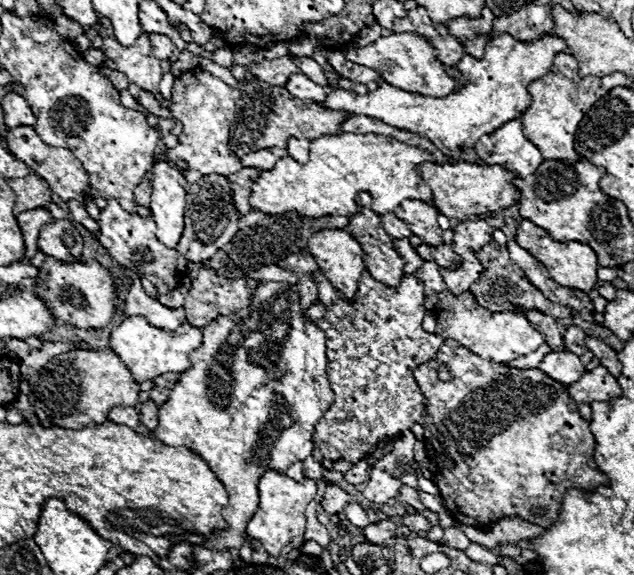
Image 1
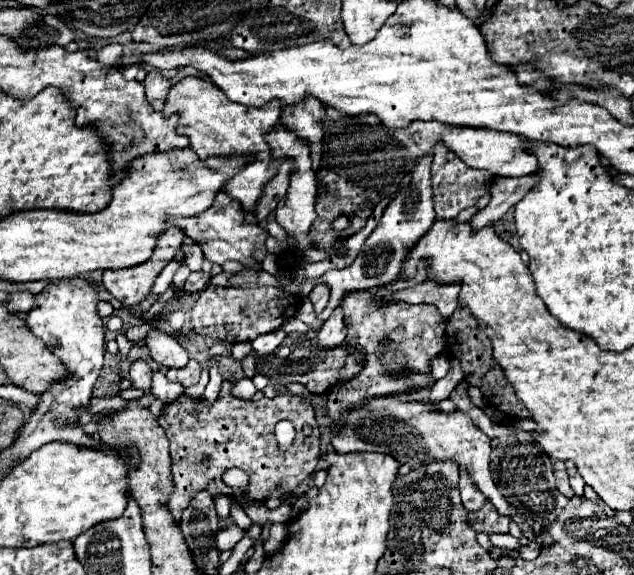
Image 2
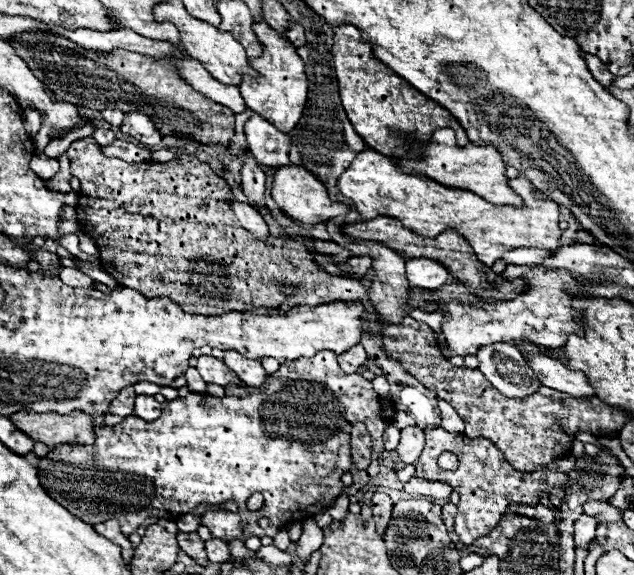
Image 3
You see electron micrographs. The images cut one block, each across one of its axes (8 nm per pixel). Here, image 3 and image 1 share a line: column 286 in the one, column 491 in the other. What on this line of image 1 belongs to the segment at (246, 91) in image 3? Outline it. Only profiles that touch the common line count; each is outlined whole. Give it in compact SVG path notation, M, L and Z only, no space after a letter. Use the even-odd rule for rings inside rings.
M500 34L486 44L486 54L482 60L464 56L456 64L462 74L462 84L456 88L456 92L452 92L452 96L430 98L392 88L390 84L378 84L376 90L364 96L348 90L332 90L322 104L326 108L344 110L356 116L372 116L384 120L398 130L420 134L428 138L448 158L458 158L464 150L474 148L480 136L494 132L504 122L516 120L530 106L530 82L544 76L550 70L554 56L564 50L566 42L548 34L530 44L518 42L508 34Z

